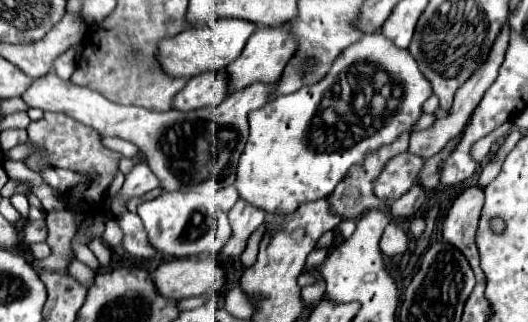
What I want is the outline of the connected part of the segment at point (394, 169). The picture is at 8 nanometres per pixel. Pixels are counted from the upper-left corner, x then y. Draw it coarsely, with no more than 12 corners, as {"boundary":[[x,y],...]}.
{"boundary":[[398,153],[376,177],[378,199],[402,197],[414,185],[424,159]]}

